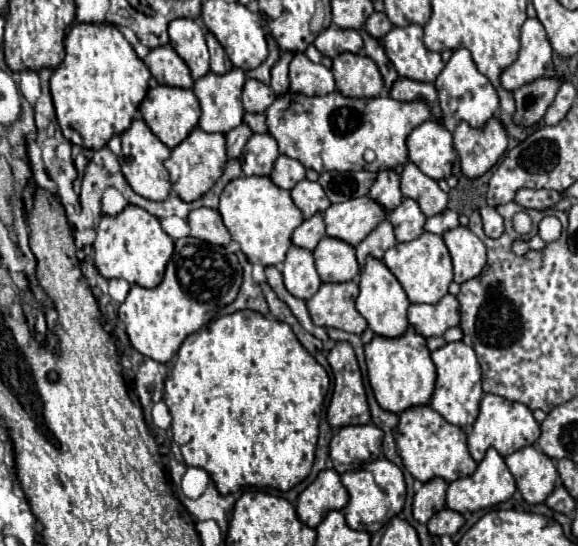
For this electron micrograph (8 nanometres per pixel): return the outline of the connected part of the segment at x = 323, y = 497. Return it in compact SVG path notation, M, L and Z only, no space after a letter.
M322 470L316 480L298 496L296 514L298 518L316 528L328 512L342 510L348 502L348 492L340 482L340 474L336 470Z

